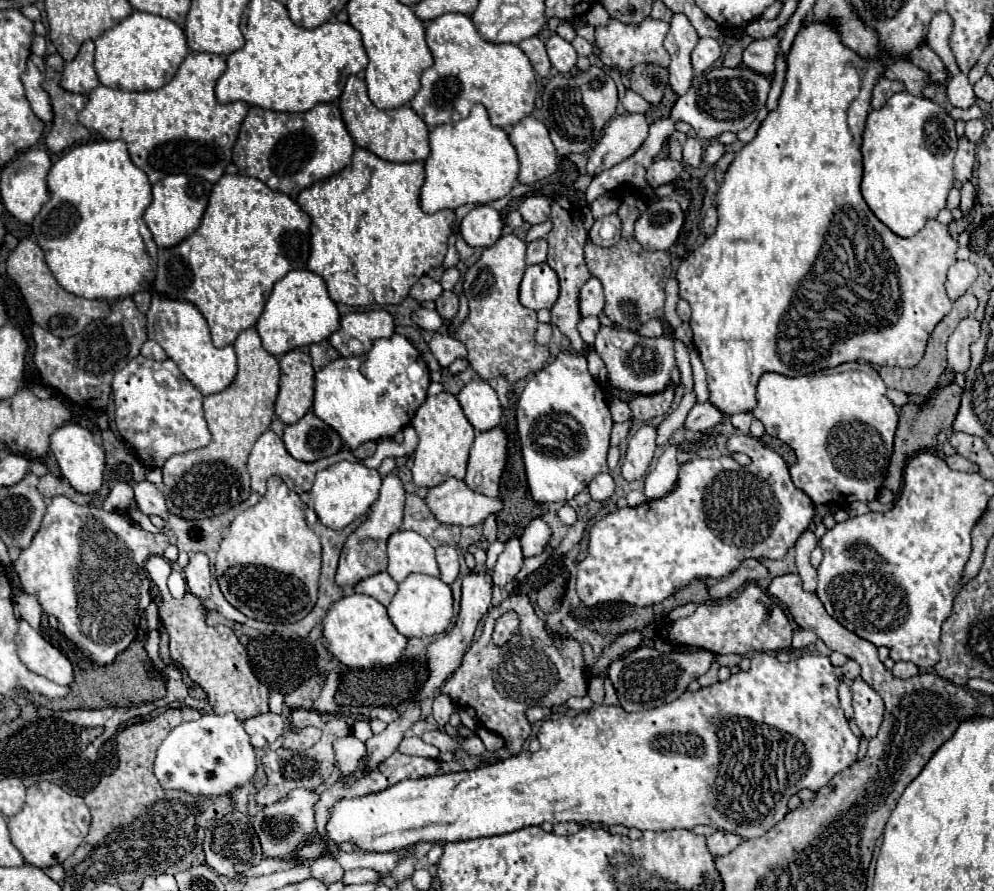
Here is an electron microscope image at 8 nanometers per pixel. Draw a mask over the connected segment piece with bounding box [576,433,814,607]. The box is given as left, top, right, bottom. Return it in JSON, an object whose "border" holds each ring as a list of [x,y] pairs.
{"border":[[[735,433],[729,438],[727,449],[731,453],[743,453],[752,459],[748,467],[742,467],[732,457],[718,459],[694,459],[680,465],[680,479],[676,489],[656,501],[642,503],[638,507],[616,509],[600,519],[590,529],[590,553],[578,565],[576,591],[586,607],[608,601],[630,601],[632,605],[658,605],[670,593],[682,585],[690,585],[694,579],[714,577],[720,579],[748,559],[784,559],[796,539],[808,529],[814,517],[814,503],[808,495],[794,487],[788,465],[784,459],[764,447],[750,435]]]}

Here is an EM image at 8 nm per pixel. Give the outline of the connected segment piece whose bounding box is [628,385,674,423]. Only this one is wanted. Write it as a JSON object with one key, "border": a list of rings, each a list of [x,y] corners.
{"border":[[[674,385],[668,387],[662,393],[654,393],[654,395],[638,395],[636,399],[632,399],[628,405],[632,409],[632,419],[634,421],[648,421],[652,417],[664,415],[674,399]]]}

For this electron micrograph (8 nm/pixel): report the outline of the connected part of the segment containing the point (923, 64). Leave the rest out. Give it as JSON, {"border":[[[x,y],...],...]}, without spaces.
{"border":[[[922,41],[922,43],[908,55],[908,59],[910,59],[914,65],[918,65],[920,69],[924,69],[926,73],[930,73],[932,81],[936,81],[936,83],[940,83],[940,85],[946,83],[946,67],[944,67],[942,59],[926,45],[926,41]]]}

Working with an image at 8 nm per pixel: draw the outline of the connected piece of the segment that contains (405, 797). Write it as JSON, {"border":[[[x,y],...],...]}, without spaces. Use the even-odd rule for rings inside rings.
{"border":[[[756,653],[752,657],[752,665],[748,671],[740,671],[732,675],[724,683],[714,683],[710,687],[702,687],[700,691],[684,691],[676,701],[660,705],[656,709],[644,711],[644,713],[626,713],[620,705],[600,705],[590,711],[582,711],[574,717],[562,715],[558,719],[546,719],[538,731],[540,739],[540,749],[536,753],[522,751],[520,755],[514,755],[510,759],[474,769],[474,771],[458,771],[458,773],[448,773],[448,775],[434,775],[434,777],[424,777],[424,779],[406,779],[396,783],[394,787],[374,793],[374,795],[364,795],[364,797],[354,797],[354,799],[342,799],[338,801],[332,811],[330,811],[330,821],[328,821],[328,837],[332,843],[342,843],[342,841],[352,841],[360,845],[366,851],[372,853],[386,853],[386,851],[396,851],[404,849],[414,843],[422,841],[468,841],[476,837],[490,837],[490,835],[502,835],[502,833],[512,833],[528,825],[542,825],[544,821],[550,823],[562,823],[562,821],[576,821],[580,825],[586,823],[600,823],[600,825],[624,825],[624,827],[636,827],[640,831],[652,829],[692,829],[694,825],[716,825],[718,829],[724,829],[728,833],[740,833],[742,839],[754,839],[770,831],[782,817],[786,815],[786,803],[792,795],[796,795],[800,789],[810,789],[818,791],[822,789],[836,773],[844,771],[856,761],[858,753],[858,737],[850,731],[848,721],[844,717],[844,711],[840,709],[838,701],[838,685],[840,679],[834,675],[834,667],[828,657],[824,655],[804,655],[798,659],[792,659],[790,663],[780,663],[774,655],[770,653]]]}

